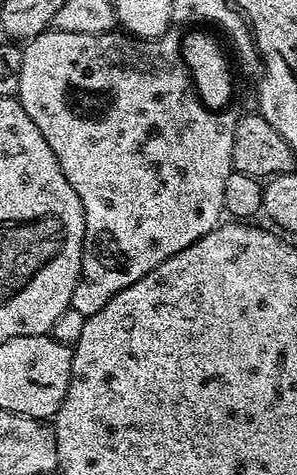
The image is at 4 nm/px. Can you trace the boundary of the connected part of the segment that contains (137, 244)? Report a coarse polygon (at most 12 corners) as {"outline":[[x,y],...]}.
{"outline":[[47,30],[16,98],[84,206],[70,307],[218,227],[182,36]]}

